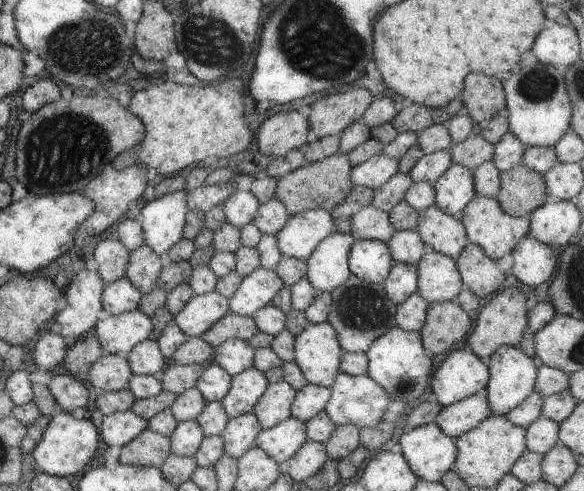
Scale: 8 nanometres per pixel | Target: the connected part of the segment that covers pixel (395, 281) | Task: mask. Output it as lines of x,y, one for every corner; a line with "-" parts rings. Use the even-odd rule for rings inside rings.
393,264
382,281
385,295
397,306
416,291
416,265

